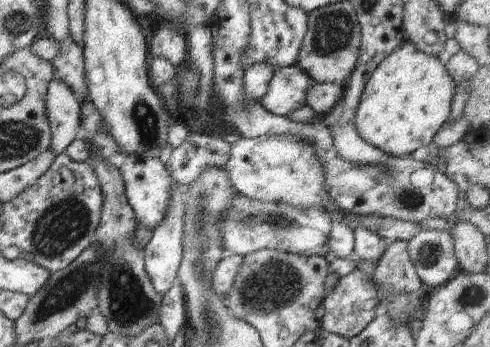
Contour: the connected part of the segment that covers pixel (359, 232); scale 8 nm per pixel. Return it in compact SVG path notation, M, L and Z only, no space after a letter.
M350 213L347 218L353 225L352 231L355 237L354 256L364 261L377 263L386 251L389 241L360 226L357 221L358 215Z

